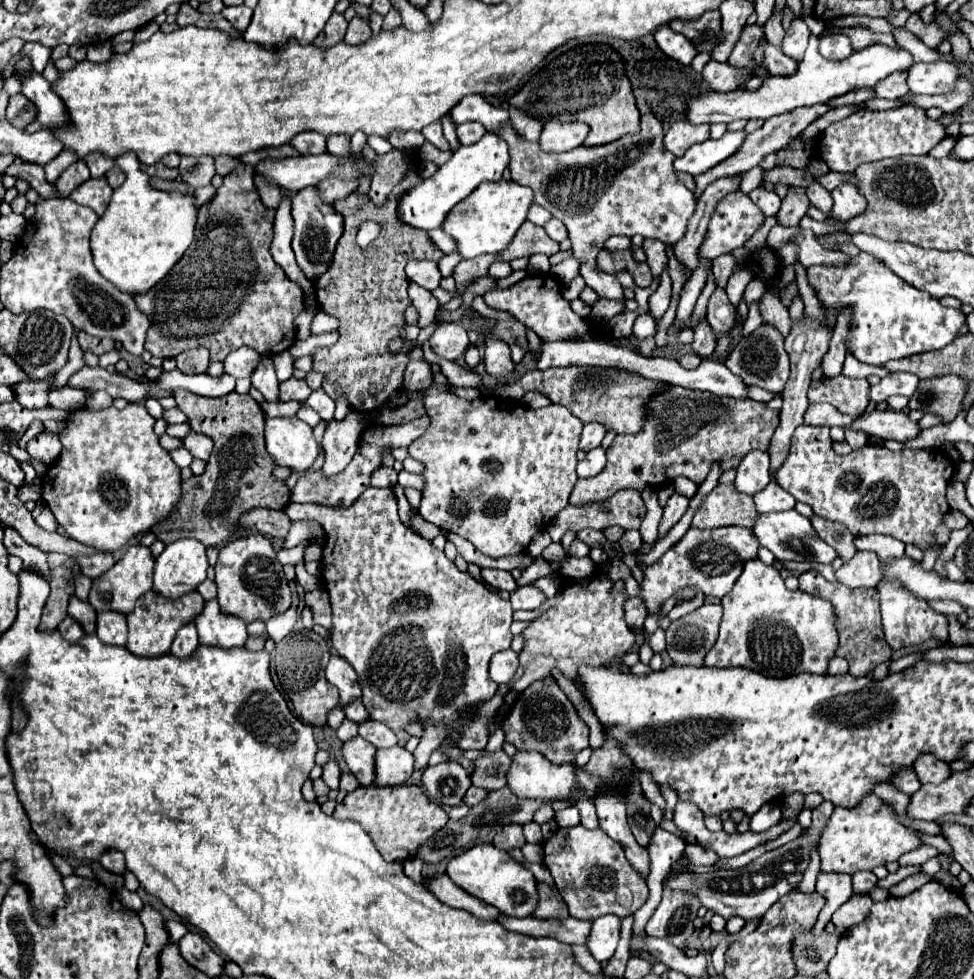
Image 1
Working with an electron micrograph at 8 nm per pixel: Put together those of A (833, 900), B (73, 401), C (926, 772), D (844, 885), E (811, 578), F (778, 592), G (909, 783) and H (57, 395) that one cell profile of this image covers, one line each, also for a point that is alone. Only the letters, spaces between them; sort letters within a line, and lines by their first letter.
A D
B H
C
E
F
G

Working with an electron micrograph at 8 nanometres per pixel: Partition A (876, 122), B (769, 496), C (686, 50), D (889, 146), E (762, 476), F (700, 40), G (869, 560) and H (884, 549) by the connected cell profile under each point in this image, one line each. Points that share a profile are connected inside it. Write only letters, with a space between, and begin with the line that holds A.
A D
B
C
E
F
G
H

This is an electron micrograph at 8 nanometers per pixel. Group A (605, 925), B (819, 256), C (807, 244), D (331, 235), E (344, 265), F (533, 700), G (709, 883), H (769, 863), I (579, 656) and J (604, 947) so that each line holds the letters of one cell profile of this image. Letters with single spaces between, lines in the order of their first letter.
A J
B C
D
E
F
G H
I

